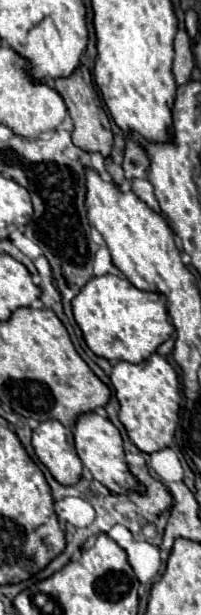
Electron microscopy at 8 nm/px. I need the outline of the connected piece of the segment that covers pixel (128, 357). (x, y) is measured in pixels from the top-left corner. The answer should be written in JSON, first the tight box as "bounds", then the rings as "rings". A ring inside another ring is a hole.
{"bounds":[71,274,173,364],"rings":[[[113,274],[91,278],[71,300],[71,308],[91,352],[107,360],[137,364],[149,358],[173,334],[163,296],[137,290],[129,280]]]}

